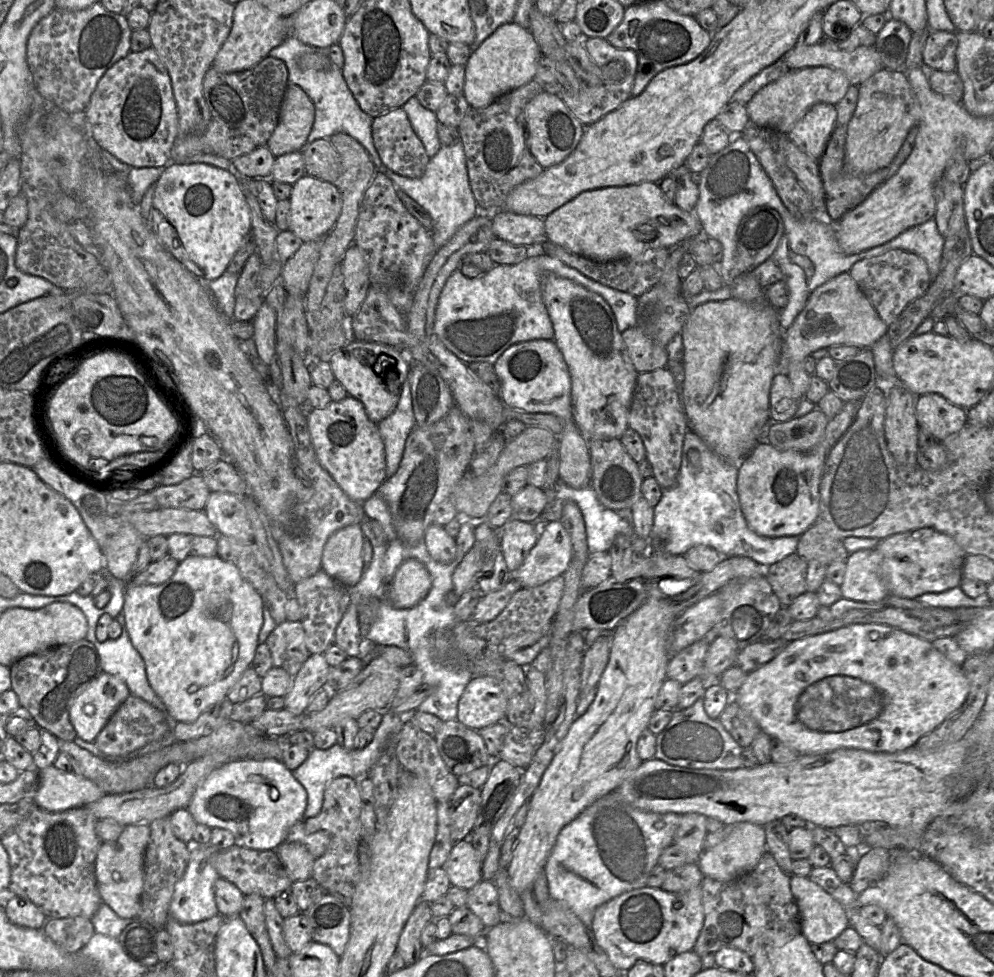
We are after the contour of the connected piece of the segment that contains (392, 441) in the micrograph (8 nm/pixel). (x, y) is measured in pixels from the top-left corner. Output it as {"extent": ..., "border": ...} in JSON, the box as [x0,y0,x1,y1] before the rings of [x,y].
{"extent":[378,375,415,479],"border":[[[409,375],[402,384],[396,409],[390,416],[378,423],[386,453],[387,479],[397,472],[403,457],[406,440],[415,426]]]}

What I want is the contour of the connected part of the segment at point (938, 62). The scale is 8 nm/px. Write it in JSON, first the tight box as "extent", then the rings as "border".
{"extent":[922,31,957,71],"border":[[[929,31],[922,52],[923,64],[927,70],[954,71],[957,44],[956,32]]]}

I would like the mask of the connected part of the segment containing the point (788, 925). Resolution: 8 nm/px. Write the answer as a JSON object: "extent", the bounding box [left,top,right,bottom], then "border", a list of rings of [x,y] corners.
{"extent":[693,850,801,957],"border":[[[768,850],[763,854],[754,869],[733,881],[722,882],[704,877],[702,882],[704,923],[693,951],[697,955],[703,956],[709,953],[714,954],[722,947],[731,947],[753,957],[759,949],[765,946],[780,947],[792,940],[801,933],[801,918],[790,889],[790,879],[791,875],[781,870]]]}

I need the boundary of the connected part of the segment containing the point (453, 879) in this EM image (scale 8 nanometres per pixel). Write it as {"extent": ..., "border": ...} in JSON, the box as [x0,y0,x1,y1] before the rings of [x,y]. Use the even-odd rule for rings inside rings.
{"extent":[442,838,482,891],"border":[[[466,838],[454,844],[442,868],[451,885],[468,891],[482,879],[481,866],[482,860]]]}

